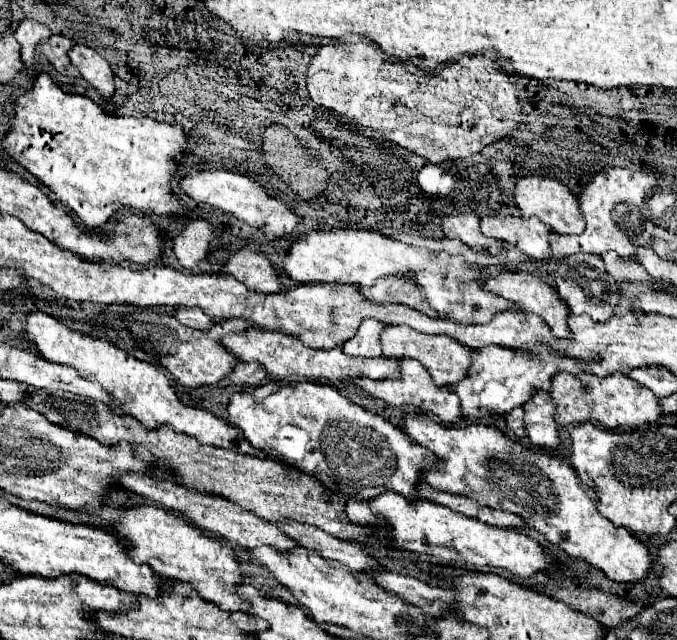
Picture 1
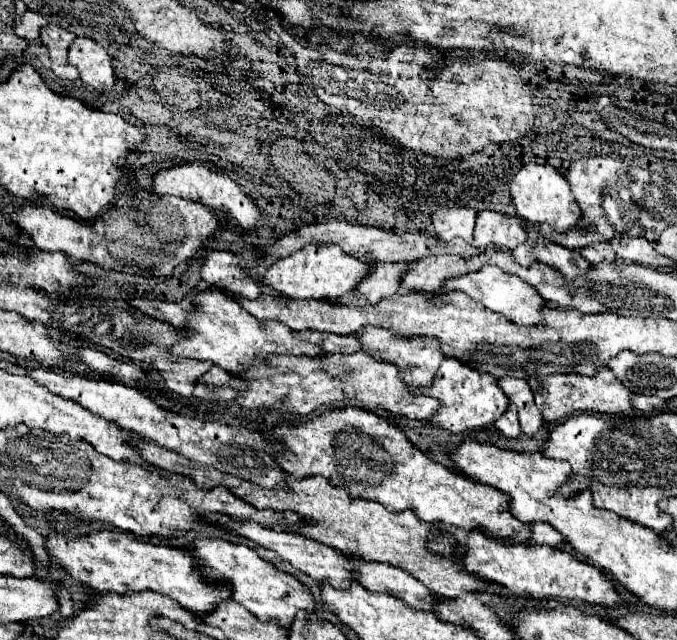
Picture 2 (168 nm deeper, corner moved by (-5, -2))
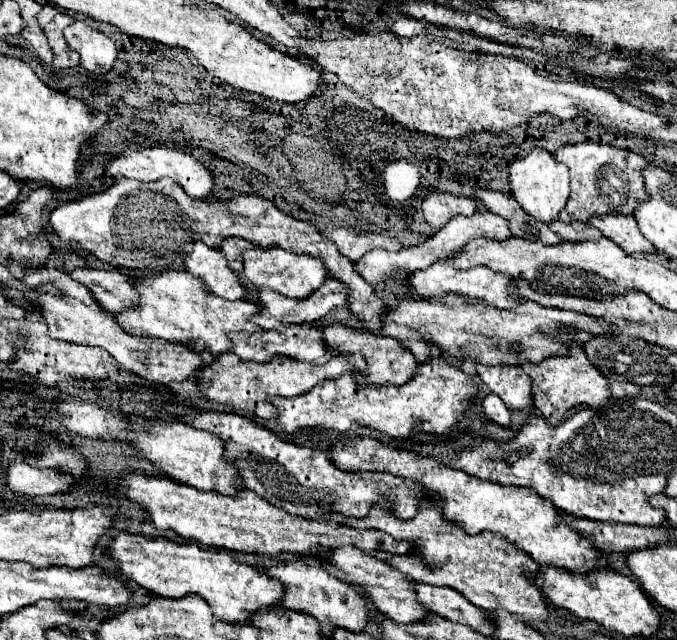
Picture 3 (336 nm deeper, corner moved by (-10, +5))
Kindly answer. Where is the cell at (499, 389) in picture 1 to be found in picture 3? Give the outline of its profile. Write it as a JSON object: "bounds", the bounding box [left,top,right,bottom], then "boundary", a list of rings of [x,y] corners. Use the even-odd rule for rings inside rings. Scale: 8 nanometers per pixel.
{"bounds":[272,358,474,438],"boundary":[[[432,358],[428,364],[418,366],[414,378],[402,386],[356,386],[346,374],[328,378],[322,384],[314,386],[310,392],[294,398],[272,398],[278,408],[278,424],[286,434],[298,430],[334,430],[348,432],[356,426],[368,426],[390,438],[406,438],[410,432],[434,432],[446,434],[450,428],[466,416],[474,396],[474,386],[466,382],[466,374],[442,358]]]}

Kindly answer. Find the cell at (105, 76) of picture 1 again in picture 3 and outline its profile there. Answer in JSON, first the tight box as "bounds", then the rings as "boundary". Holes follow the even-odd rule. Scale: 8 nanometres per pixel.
{"bounds":[64,20,116,74],"boundary":[[[74,20],[68,30],[64,30],[64,38],[72,50],[78,50],[80,64],[86,70],[106,74],[112,68],[116,46],[104,32],[90,28],[84,20]]]}

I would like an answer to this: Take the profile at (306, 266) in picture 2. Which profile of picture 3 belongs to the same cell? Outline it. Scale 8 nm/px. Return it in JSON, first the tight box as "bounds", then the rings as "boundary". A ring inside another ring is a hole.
{"bounds":[242,248,328,298],"boundary":[[[254,248],[254,250],[242,250],[242,264],[246,278],[256,288],[270,288],[286,298],[308,298],[328,276],[324,272],[324,264],[318,258],[312,256],[298,256],[292,252],[286,252],[282,248]]]}

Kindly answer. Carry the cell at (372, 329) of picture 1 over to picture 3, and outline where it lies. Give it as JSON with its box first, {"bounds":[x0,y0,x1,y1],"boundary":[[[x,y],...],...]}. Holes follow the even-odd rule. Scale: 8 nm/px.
{"bounds":[228,324,328,364],"boundary":[[[288,324],[288,326],[276,326],[274,330],[262,330],[262,332],[238,332],[228,334],[232,342],[232,354],[236,354],[242,360],[254,360],[254,362],[270,362],[274,356],[286,356],[298,362],[310,362],[314,364],[318,358],[326,356],[328,350],[324,350],[324,342],[320,342],[320,328],[314,324]]]}

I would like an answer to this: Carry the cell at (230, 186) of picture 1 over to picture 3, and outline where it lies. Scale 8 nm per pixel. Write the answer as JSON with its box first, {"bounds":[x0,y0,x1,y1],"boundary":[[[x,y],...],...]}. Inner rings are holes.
{"bounds":[106,146,212,198],"boundary":[[[154,146],[154,148],[140,148],[140,150],[126,150],[114,160],[106,164],[106,172],[110,172],[116,178],[134,178],[140,182],[154,182],[164,176],[174,178],[192,198],[212,198],[212,174],[190,154],[170,150],[166,146]]]}

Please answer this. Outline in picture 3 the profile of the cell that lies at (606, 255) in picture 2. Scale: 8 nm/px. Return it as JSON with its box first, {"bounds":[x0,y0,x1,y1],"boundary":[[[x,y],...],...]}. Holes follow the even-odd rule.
{"bounds":[550,220,602,242],"boundary":[[[554,220],[550,224],[550,228],[552,228],[552,232],[556,232],[558,236],[562,236],[564,240],[570,240],[570,242],[602,238],[602,234],[596,228],[592,228],[592,226],[584,224],[584,222],[560,222],[560,220]]]}

